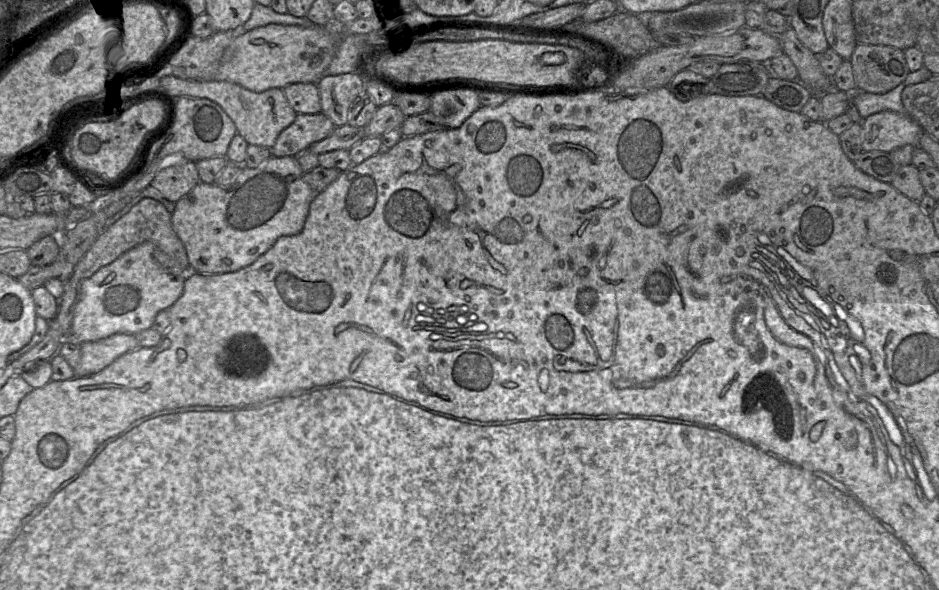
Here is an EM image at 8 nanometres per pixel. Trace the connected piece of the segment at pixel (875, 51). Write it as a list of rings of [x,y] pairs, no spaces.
[[[857,44],[849,60],[857,91],[886,93],[910,73],[904,50],[893,46]]]

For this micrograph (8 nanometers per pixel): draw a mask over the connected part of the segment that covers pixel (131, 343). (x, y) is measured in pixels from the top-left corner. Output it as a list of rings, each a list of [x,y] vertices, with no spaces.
[[[117,333],[95,342],[80,344],[81,358],[74,369],[75,376],[85,377],[96,374],[109,366],[120,356],[137,349],[136,336],[130,333]]]

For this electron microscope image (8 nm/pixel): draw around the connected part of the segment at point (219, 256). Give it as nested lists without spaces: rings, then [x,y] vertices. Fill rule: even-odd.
[[[296,156],[271,157],[256,168],[241,166],[236,180],[228,186],[199,181],[175,203],[172,227],[183,243],[190,269],[201,274],[222,274],[249,266],[269,250],[281,236],[296,235],[304,227],[309,206],[316,192],[304,180]]]

